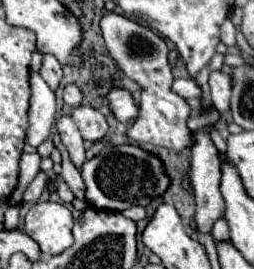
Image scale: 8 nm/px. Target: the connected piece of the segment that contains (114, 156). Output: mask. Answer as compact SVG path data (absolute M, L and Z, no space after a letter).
M133 143L105 147L99 155L83 163L81 175L87 187L85 191L87 203L95 209L105 209L105 211L125 211L133 205L147 207L153 199L161 197L171 185L163 161L157 155Z

